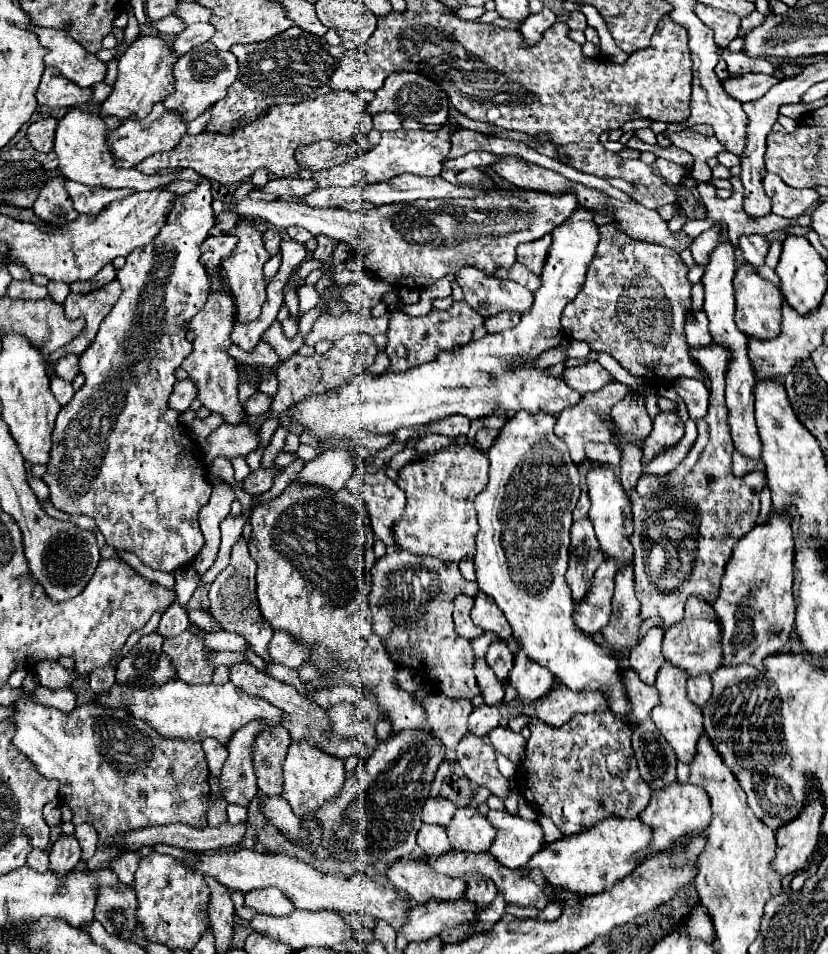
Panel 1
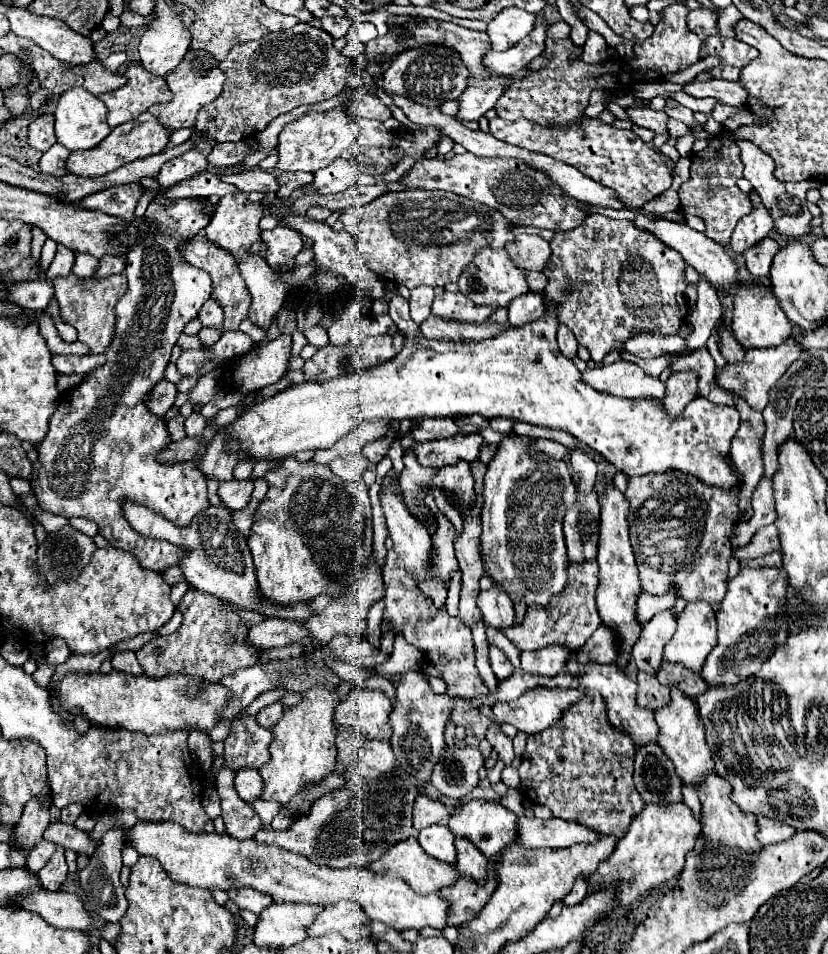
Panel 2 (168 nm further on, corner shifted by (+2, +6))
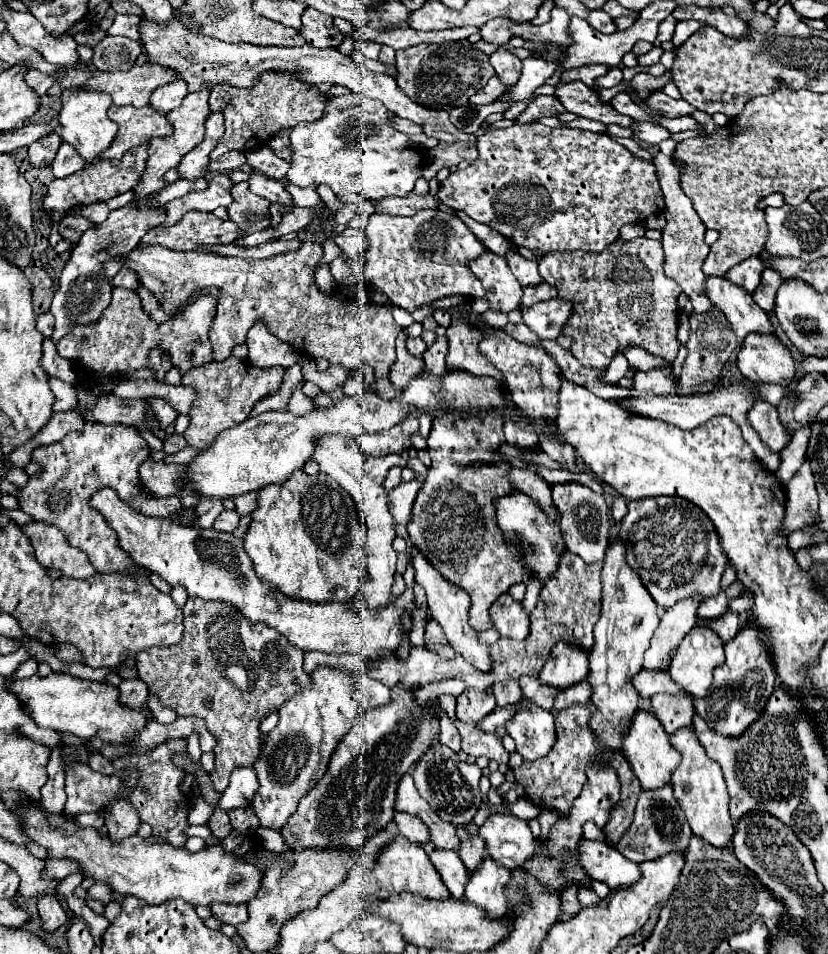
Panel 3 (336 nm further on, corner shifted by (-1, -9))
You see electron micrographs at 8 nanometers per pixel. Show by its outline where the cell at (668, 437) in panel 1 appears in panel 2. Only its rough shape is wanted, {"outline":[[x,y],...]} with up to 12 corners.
{"outline":[[673,372],[663,410],[681,416],[697,392],[695,372]]}

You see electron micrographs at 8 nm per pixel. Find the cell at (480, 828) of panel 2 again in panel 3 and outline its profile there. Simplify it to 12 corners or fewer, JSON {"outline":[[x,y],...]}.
{"outline":[[490,815],[478,833],[510,871],[534,855],[528,823]]}

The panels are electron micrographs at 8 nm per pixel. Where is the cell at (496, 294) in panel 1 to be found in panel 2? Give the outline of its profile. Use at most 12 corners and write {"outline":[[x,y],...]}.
{"outline":[[485,248],[459,290],[475,304],[507,306],[527,294],[505,248]]}

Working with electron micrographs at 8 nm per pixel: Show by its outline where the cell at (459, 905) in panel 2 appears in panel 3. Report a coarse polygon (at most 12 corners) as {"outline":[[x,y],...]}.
{"outline":[[490,855],[466,885],[464,901],[506,915],[512,875]]}

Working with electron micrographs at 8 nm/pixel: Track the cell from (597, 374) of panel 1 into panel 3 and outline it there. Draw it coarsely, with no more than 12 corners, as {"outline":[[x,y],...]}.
{"outline":[[736,381],[698,395],[640,395],[624,409],[694,429],[716,415],[738,423],[768,471],[780,455],[748,423],[756,395]]}

